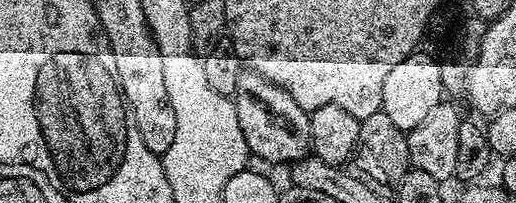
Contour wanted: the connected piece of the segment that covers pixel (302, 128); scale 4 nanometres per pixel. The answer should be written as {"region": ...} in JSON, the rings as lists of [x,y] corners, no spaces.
{"region":[[[247,71],[239,78],[233,100],[248,154],[255,156],[256,153],[263,161],[287,167],[292,161],[300,161],[311,153],[311,114],[293,103],[293,95],[289,95],[289,91],[269,83],[269,79],[261,75]]]}

